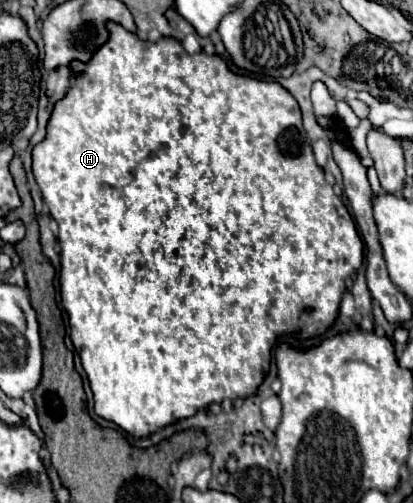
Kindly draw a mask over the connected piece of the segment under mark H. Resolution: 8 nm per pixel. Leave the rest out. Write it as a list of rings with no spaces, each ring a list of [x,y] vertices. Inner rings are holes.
[[[107,22],[107,30],[109,30],[109,40],[95,50],[95,54],[91,56],[91,62],[87,62],[87,66],[69,66],[69,90],[65,94],[65,98],[55,102],[55,108],[51,112],[51,118],[47,122],[47,136],[33,148],[33,174],[35,180],[41,188],[43,200],[49,206],[49,214],[53,216],[53,220],[59,226],[57,238],[59,238],[59,246],[61,246],[61,274],[59,274],[59,284],[61,284],[61,306],[67,312],[69,318],[69,326],[71,326],[71,342],[75,346],[75,350],[81,356],[81,364],[83,370],[87,372],[91,390],[93,390],[93,398],[95,398],[95,414],[115,422],[119,428],[123,428],[125,432],[133,434],[133,436],[149,436],[151,432],[155,432],[161,426],[171,424],[173,420],[179,418],[187,418],[193,416],[197,410],[207,408],[211,402],[223,402],[225,398],[237,400],[237,398],[245,398],[251,396],[257,386],[263,382],[265,374],[267,374],[267,366],[271,362],[271,346],[275,344],[275,340],[285,334],[285,332],[297,332],[303,338],[311,338],[317,336],[321,332],[325,332],[339,310],[339,302],[341,296],[345,292],[345,280],[361,266],[363,262],[363,242],[359,238],[359,232],[355,228],[355,222],[351,218],[351,214],[347,212],[343,200],[333,192],[333,186],[325,180],[323,170],[317,166],[315,158],[313,158],[313,150],[311,144],[307,140],[305,130],[301,128],[301,110],[299,104],[295,102],[295,98],[291,96],[289,90],[283,90],[283,86],[279,86],[279,82],[263,82],[263,80],[255,80],[251,76],[245,74],[237,74],[233,70],[229,70],[227,62],[223,56],[219,54],[187,54],[185,48],[181,46],[181,42],[177,42],[175,38],[161,38],[157,42],[145,42],[141,40],[137,34],[125,30],[123,26],[115,24],[115,22]]]

